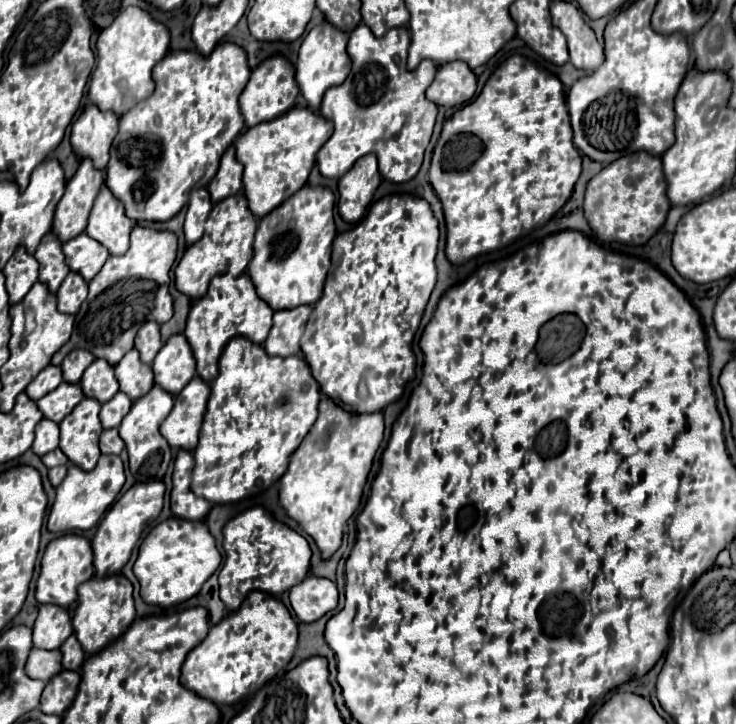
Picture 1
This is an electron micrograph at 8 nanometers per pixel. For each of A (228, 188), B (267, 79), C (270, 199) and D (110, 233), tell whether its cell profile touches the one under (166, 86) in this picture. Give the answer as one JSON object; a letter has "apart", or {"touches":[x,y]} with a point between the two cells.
{"A":{"touches":[219,165]},"B":{"touches":[238,101]},"C":{"touches":[237,136]},"D":{"touches":[121,203]}}

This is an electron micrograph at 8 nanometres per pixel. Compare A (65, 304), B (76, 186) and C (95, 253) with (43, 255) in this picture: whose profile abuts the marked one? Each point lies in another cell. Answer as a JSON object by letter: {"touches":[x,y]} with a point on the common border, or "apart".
{"A":{"touches":[62,282]},"B":{"touches":[56,236]},"C":{"touches":[64,257]}}

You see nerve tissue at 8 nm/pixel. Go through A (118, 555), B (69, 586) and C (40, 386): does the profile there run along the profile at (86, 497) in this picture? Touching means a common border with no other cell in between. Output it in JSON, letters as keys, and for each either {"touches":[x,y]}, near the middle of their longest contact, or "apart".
{"A":{"touches":[107,510]},"B":{"touches":[69,532]},"C":"apart"}

